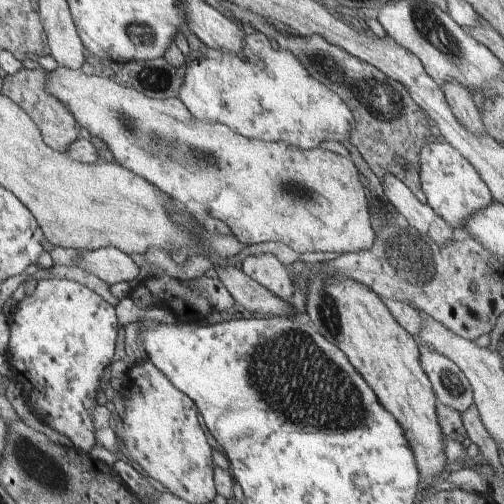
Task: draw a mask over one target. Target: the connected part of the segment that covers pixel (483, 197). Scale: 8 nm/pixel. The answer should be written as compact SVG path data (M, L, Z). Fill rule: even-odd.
M428 142L421 151L422 190L428 199L428 205L437 216L454 229L464 226L464 220L474 212L492 205L494 199L484 180L474 166L449 143Z

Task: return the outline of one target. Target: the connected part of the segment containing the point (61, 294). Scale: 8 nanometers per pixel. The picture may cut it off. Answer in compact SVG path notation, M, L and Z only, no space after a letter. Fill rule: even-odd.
M47 279L38 281L34 292L19 302L7 321L10 325L10 348L7 351L10 379L22 384L26 406L44 424L70 438L76 450L89 454L94 448L92 408L100 378L112 360L118 336L114 308L84 284Z

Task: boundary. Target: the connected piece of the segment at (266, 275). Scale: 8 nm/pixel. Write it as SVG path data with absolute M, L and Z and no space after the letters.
M261 253L248 256L242 262L242 270L246 276L258 282L263 288L270 290L282 300L289 301L293 296L292 273L274 254Z

